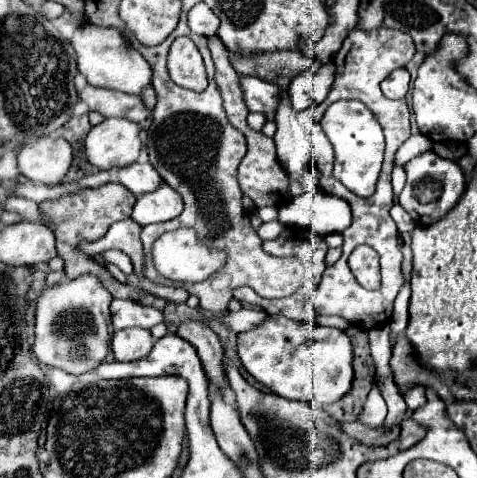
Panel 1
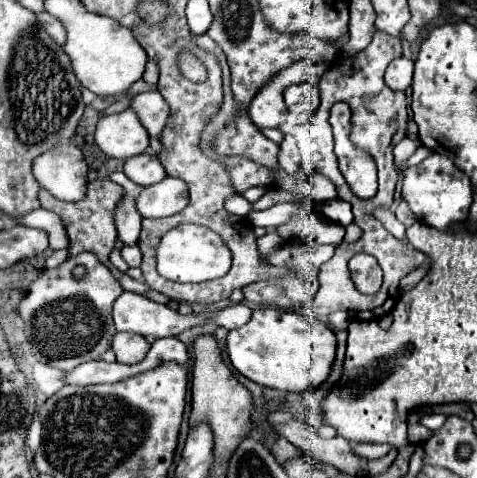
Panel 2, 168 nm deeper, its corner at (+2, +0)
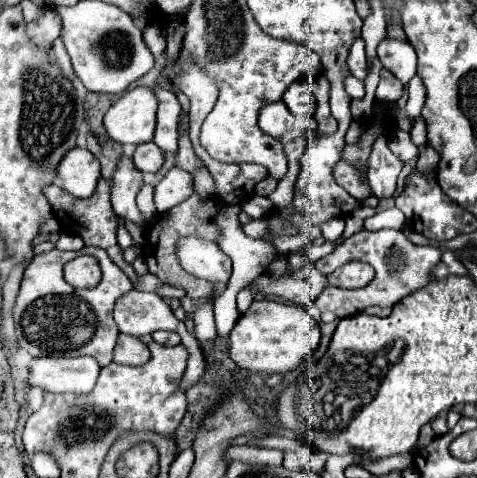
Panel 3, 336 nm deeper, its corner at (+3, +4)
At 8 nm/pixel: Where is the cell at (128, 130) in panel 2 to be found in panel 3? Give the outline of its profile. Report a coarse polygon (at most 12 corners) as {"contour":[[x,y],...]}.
{"contour":[[151,88],[127,90],[103,124],[119,144],[153,140]]}

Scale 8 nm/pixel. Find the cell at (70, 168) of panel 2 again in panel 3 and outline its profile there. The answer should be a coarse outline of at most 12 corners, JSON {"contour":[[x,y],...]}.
{"contour":[[71,148],[55,168],[63,190],[89,198],[99,160]]}

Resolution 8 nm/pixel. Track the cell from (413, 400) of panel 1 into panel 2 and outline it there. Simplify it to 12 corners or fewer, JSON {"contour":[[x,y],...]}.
{"contour":[[424,414],[422,424],[438,430],[446,420],[444,414]]}

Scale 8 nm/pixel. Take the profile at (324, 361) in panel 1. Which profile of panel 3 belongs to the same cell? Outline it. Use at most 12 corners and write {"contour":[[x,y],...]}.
{"contour":[[259,300],[235,322],[245,372],[287,374],[319,348],[305,308]]}

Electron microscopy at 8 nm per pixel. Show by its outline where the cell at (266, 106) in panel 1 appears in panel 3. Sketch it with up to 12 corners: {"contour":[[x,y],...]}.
{"contour":[[271,102],[259,112],[259,128],[275,138],[291,130],[295,116]]}

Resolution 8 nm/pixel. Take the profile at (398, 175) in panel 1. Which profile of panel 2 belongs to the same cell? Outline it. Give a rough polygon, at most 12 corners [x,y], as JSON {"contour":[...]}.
{"contour":[[404,138],[394,148],[394,162],[406,158],[422,146],[420,140]]}

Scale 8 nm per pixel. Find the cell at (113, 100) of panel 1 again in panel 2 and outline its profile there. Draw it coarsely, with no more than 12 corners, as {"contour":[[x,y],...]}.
{"contour":[[142,92],[132,108],[148,134],[160,140],[168,102],[160,92]]}

